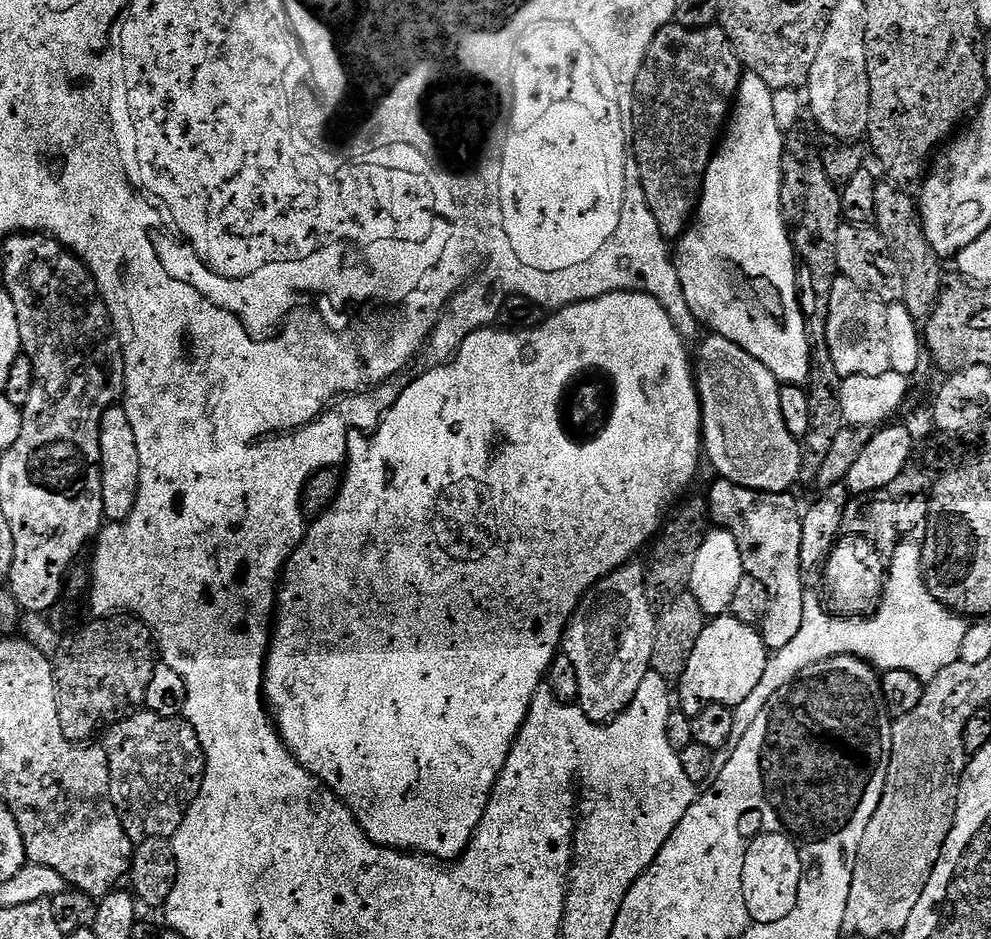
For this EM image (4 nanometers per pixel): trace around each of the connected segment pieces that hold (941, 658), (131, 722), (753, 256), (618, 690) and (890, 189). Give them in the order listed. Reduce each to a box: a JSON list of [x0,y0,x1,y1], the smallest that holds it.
[[738,542,970,728],[102,710,204,842],[674,71,812,386],[562,562,657,724],[874,180,944,322]]

